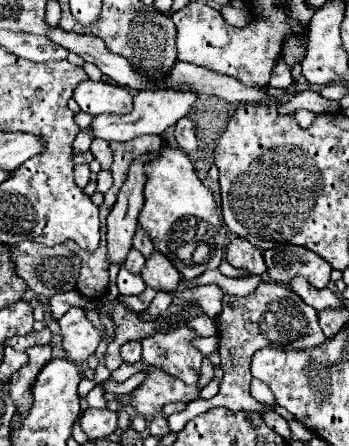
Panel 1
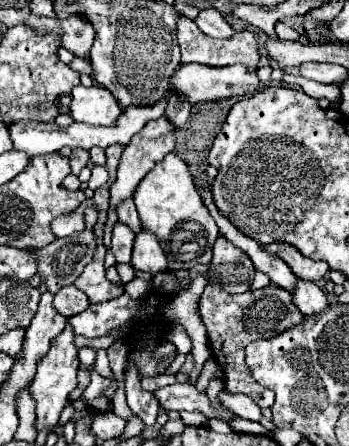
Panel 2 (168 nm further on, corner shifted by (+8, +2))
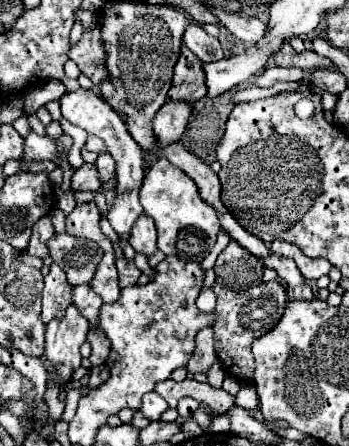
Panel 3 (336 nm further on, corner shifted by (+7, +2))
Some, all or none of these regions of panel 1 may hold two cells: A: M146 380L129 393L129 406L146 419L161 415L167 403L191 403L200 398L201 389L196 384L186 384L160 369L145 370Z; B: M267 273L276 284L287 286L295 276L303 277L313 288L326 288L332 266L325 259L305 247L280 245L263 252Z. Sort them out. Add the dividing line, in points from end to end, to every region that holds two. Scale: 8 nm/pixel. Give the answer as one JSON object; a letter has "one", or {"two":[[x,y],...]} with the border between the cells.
{"A":"one","B":"one"}

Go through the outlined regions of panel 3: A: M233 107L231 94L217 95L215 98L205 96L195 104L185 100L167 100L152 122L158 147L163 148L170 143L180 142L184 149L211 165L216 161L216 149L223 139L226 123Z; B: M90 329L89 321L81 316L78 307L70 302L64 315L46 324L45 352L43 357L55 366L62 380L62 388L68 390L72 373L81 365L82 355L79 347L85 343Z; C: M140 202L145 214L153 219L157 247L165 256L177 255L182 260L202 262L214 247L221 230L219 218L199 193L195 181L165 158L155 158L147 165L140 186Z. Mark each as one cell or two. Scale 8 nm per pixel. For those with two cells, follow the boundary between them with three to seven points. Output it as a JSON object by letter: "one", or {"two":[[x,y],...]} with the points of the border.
{"A":{"two":[[194,104],[179,139],[180,141]]},"B":"one","C":"one"}

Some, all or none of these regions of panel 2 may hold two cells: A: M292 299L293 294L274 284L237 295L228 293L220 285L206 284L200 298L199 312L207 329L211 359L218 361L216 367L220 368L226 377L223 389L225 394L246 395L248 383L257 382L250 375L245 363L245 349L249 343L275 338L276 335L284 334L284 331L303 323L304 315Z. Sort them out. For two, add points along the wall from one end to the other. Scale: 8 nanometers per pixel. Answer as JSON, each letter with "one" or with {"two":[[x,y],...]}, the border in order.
{"A":"one"}

